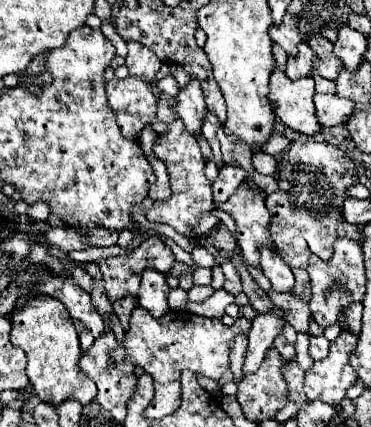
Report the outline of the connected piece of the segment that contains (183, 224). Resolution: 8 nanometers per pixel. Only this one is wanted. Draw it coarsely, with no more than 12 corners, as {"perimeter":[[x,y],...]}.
{"perimeter":[[180,120],[152,152],[166,164],[172,196],[148,222],[190,240],[220,224],[206,162]]}

